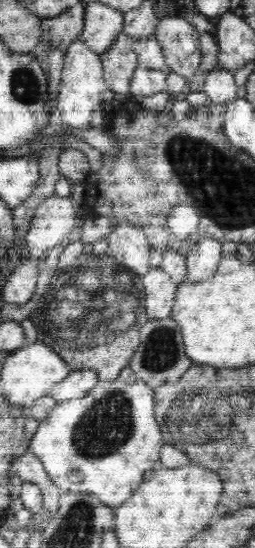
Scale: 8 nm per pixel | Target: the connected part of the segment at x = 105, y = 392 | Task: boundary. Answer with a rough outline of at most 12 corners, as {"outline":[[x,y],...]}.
{"outline":[[98,380],[30,451],[61,493],[116,509],[164,446],[154,390]]}

